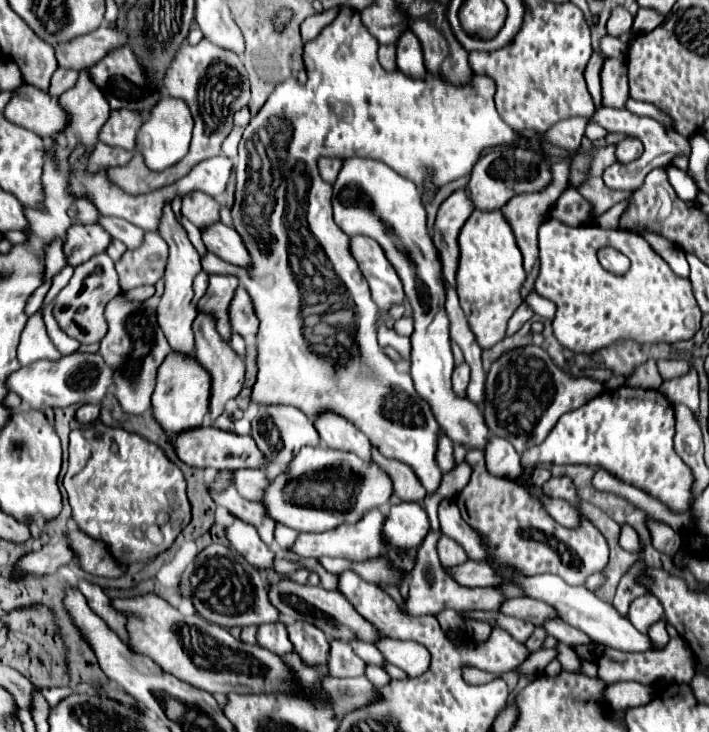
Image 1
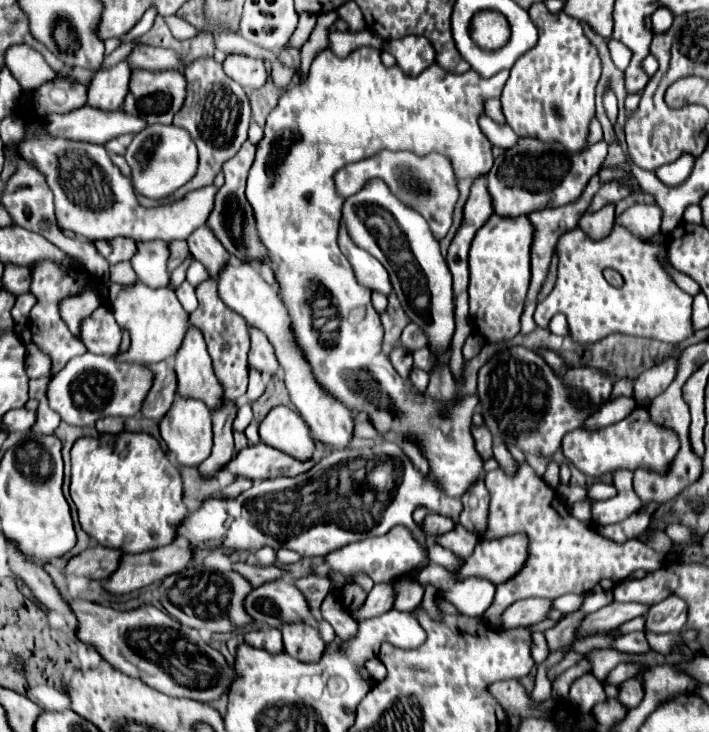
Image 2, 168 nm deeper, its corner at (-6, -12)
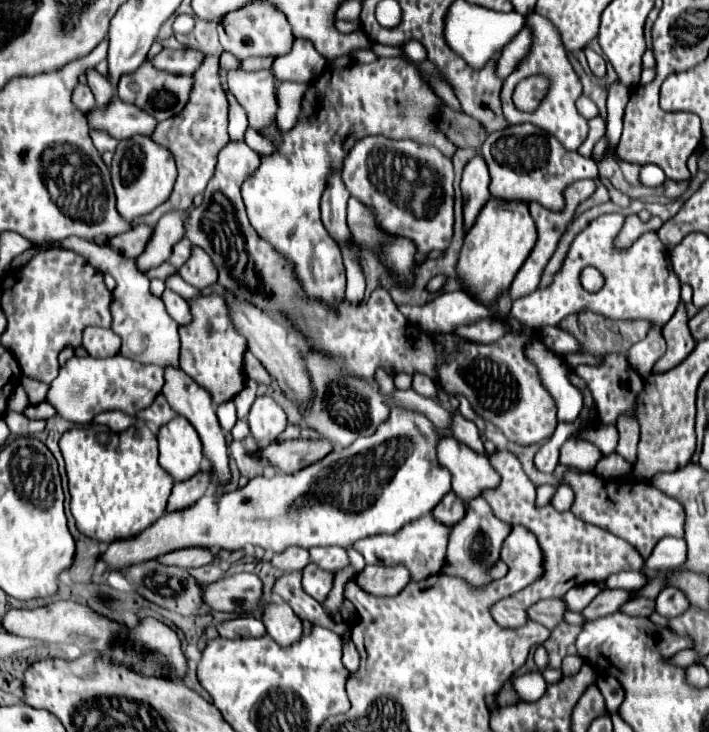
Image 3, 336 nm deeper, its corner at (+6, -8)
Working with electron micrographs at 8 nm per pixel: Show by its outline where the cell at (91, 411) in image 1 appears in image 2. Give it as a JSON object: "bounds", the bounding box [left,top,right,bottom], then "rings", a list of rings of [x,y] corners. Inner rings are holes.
{"bounds":[96,418,122,434],"rings":[[[100,418],[96,422],[98,432],[108,432],[108,434],[118,434],[122,432],[122,418]]]}

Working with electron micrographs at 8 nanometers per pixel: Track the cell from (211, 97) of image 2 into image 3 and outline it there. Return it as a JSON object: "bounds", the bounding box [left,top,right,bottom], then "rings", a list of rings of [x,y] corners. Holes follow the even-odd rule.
{"bounds":[142,56,230,226],"rings":[[[206,56],[204,64],[194,74],[194,88],[192,88],[190,102],[186,104],[186,108],[178,116],[160,122],[152,134],[152,140],[156,140],[156,144],[160,144],[172,152],[172,156],[176,160],[178,178],[176,178],[170,198],[162,206],[158,206],[152,214],[142,218],[150,226],[156,226],[160,216],[164,216],[170,210],[186,212],[192,208],[192,198],[196,194],[204,192],[210,176],[214,174],[214,168],[218,162],[218,152],[230,142],[230,138],[228,138],[228,98],[220,84],[218,66],[220,66],[218,56]]]}

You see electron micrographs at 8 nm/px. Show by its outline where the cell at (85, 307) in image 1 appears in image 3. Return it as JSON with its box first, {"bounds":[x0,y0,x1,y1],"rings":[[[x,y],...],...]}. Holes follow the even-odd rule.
{"bounds":[82,328,120,358],"rings":[[[86,328],[82,346],[94,358],[108,358],[120,352],[120,336],[106,328]]]}

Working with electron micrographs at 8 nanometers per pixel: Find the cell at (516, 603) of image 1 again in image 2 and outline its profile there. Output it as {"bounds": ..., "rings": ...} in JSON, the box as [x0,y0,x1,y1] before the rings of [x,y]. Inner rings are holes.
{"bounds":[576,602,648,638],"rings":[[[612,602],[600,608],[598,612],[586,614],[584,620],[580,622],[580,628],[576,628],[576,634],[586,638],[590,632],[606,632],[646,612],[648,612],[648,606],[638,602]]]}

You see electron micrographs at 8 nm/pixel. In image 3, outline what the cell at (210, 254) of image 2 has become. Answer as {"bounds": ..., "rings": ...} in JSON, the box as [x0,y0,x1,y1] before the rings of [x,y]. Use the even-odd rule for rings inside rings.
{"bounds":[178,248,218,290],"rings":[[[194,248],[192,258],[178,270],[178,274],[180,274],[190,286],[194,286],[196,290],[202,290],[202,288],[212,286],[212,284],[216,282],[216,278],[218,278],[216,266],[214,266],[212,260],[208,258],[208,254],[202,252],[200,248]]]}

